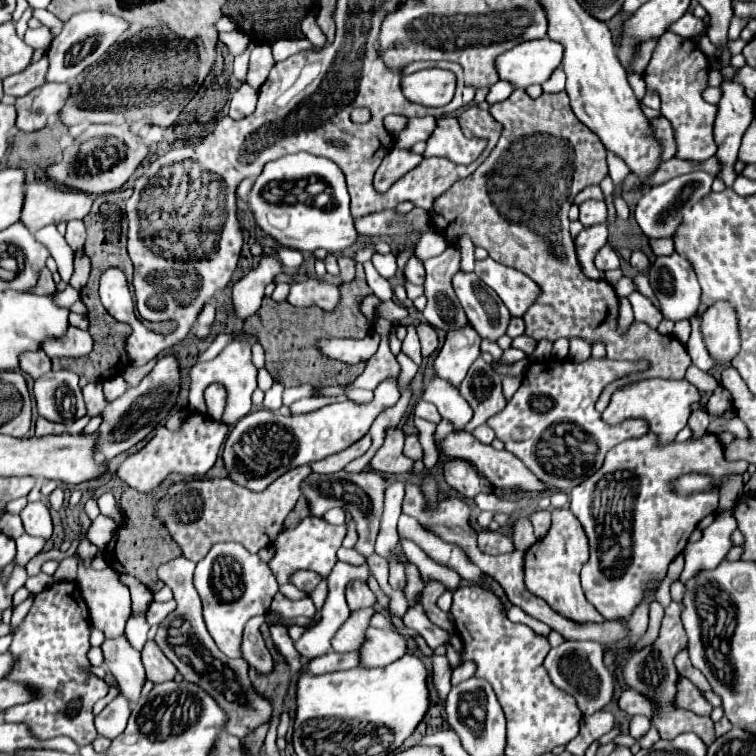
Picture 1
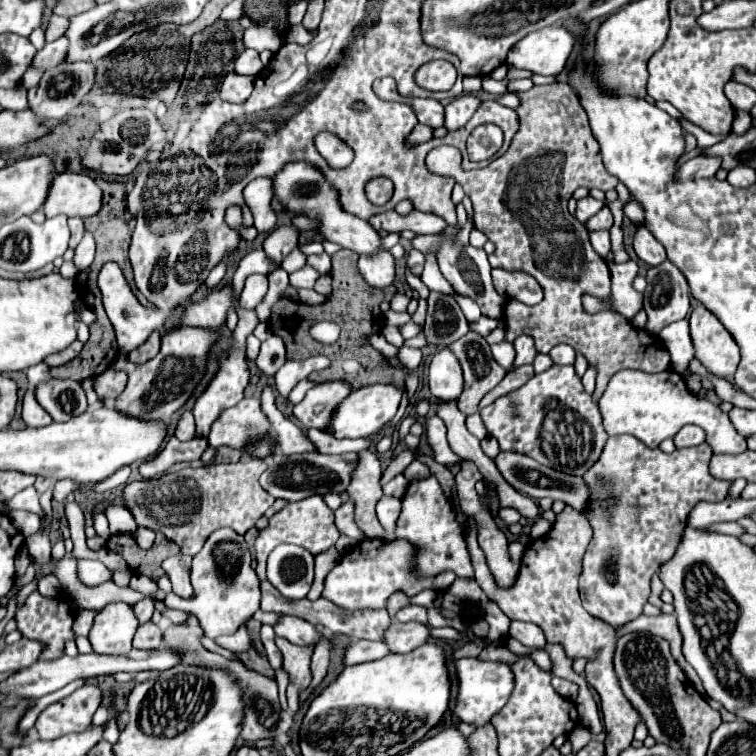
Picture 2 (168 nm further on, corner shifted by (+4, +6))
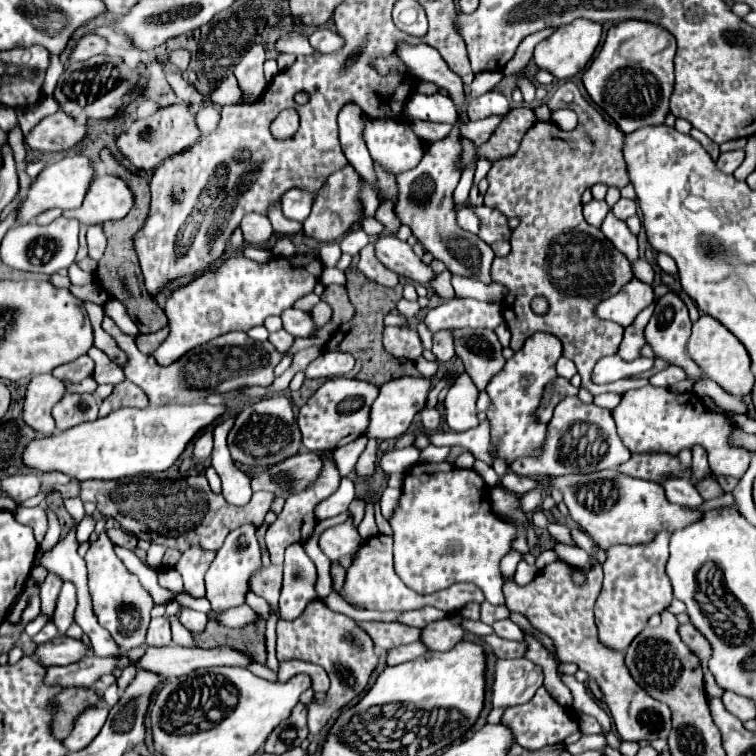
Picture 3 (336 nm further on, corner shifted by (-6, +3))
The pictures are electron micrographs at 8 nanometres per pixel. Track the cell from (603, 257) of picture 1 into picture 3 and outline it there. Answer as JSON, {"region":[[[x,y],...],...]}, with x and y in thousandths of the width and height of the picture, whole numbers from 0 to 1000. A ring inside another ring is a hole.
{"region":[[[803,283],[803,288],[795,296],[795,307],[813,323],[816,331],[824,331],[832,347],[840,347],[843,339],[843,312],[835,310],[835,304],[829,302],[829,296],[819,288],[813,288],[813,283]]]}

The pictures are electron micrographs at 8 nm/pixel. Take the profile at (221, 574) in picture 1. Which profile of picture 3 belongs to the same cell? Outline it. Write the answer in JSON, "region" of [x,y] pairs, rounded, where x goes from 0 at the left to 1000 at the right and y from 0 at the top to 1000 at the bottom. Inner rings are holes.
{"region":[[[324,693],[311,698],[300,712],[298,720],[287,728],[287,735],[274,754],[271,772],[274,772],[274,794],[279,796],[284,810],[300,807],[306,802],[319,802],[324,796],[324,786],[329,783],[329,762],[345,749],[345,725],[337,712],[337,696]]]}

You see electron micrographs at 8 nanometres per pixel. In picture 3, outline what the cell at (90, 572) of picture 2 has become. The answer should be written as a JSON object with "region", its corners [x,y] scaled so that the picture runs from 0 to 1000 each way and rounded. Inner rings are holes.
{"region":[[[134,704],[128,714],[120,720],[118,730],[112,733],[115,743],[115,772],[118,786],[123,794],[123,807],[131,820],[131,825],[147,836],[149,847],[157,849],[155,854],[165,862],[173,857],[181,857],[192,849],[192,836],[200,820],[200,804],[205,802],[200,786],[187,775],[179,759],[173,759],[163,743],[155,738],[149,728],[149,717],[144,714],[142,704]]]}

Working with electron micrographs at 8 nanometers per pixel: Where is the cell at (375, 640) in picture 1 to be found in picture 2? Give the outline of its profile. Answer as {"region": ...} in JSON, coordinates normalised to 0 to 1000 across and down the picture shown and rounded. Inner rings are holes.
{"region":[[[517,824],[515,835],[509,835],[509,853],[515,864],[541,864],[549,856],[560,853],[567,843],[567,829],[557,824]]]}

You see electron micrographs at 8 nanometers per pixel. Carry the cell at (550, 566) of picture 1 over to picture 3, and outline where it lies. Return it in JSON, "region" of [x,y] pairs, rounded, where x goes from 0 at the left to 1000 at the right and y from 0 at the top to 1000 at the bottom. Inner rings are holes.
{"region":[[[745,743],[726,746],[710,765],[697,775],[684,775],[681,770],[668,770],[668,799],[676,810],[687,810],[702,820],[702,825],[718,839],[734,847],[737,865],[745,876],[761,876],[769,886],[784,897],[795,915],[800,918],[800,931],[808,939],[816,971],[821,979],[856,979],[856,974],[882,979],[888,968],[888,939],[882,931],[861,923],[832,892],[827,881],[827,865],[800,857],[790,844],[790,828],[784,820],[784,799],[795,783],[798,754],[787,743],[787,751],[776,757],[776,770],[761,775],[753,749]]]}

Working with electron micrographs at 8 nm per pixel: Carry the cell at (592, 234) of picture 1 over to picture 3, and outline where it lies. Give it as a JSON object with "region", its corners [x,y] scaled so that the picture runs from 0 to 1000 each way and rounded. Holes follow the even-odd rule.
{"region":[[[821,262],[821,265],[811,272],[811,280],[813,280],[813,286],[816,286],[816,288],[829,291],[832,286],[843,283],[843,267],[840,267],[840,265],[835,265],[835,262]]]}

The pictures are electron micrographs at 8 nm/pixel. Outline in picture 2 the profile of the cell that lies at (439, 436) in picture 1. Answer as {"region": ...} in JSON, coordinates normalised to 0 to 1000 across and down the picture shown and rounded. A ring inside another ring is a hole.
{"region":[[[570,628],[565,634],[557,634],[557,636],[544,636],[541,644],[538,644],[538,652],[533,655],[530,663],[533,663],[533,676],[525,687],[522,705],[525,705],[525,713],[538,713],[554,726],[554,731],[552,731],[552,755],[560,758],[560,761],[575,761],[575,758],[597,753],[607,763],[626,763],[626,750],[623,750],[620,731],[618,731],[615,713],[612,713],[612,697],[604,692],[602,676],[597,673],[594,663],[589,660],[575,630]]]}

